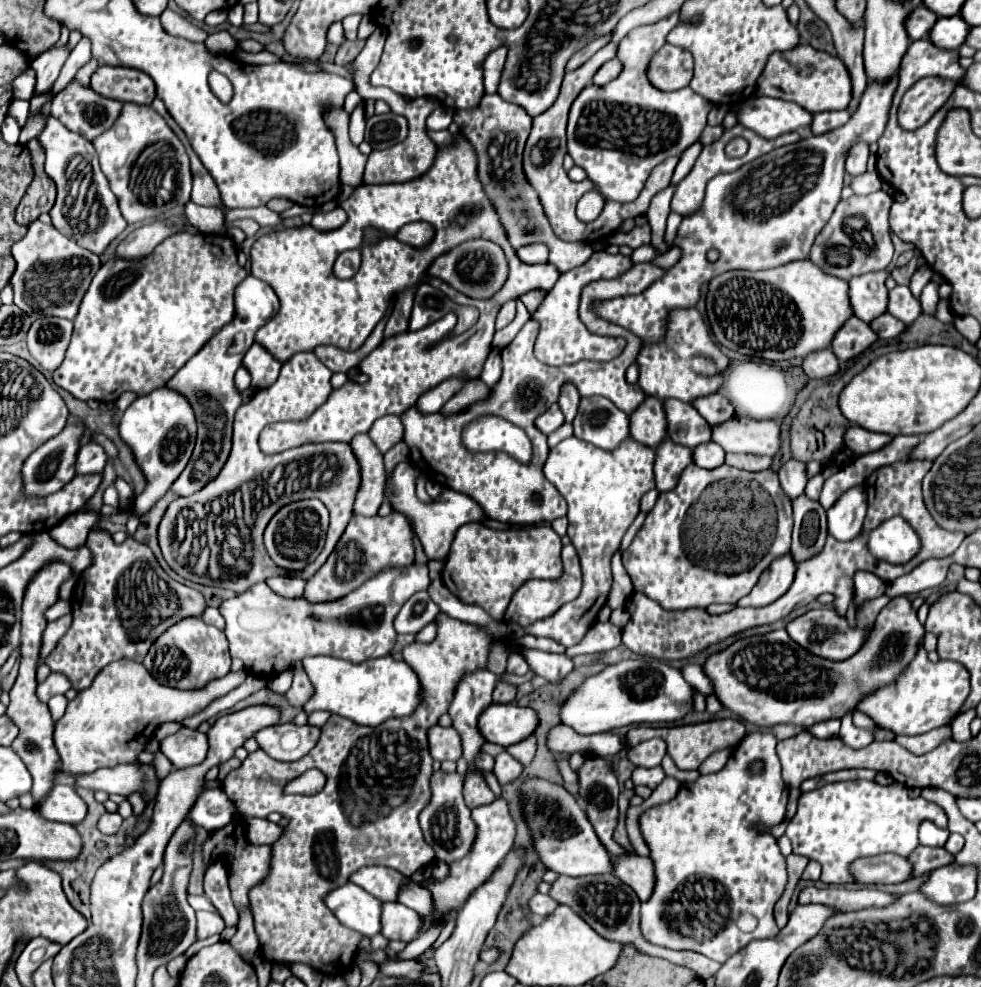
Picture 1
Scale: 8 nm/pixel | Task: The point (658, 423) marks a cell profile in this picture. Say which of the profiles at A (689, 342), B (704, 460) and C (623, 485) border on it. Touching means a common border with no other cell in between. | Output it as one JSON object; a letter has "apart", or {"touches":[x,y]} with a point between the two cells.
{"A":{"touches":[654,396]},"B":"apart","C":{"touches":[641,442]}}

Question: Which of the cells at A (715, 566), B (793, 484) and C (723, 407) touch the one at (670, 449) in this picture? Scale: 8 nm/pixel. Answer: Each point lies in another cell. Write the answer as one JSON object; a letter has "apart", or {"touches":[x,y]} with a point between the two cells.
{"A":{"touches":[677,480]},"B":"apart","C":"apart"}

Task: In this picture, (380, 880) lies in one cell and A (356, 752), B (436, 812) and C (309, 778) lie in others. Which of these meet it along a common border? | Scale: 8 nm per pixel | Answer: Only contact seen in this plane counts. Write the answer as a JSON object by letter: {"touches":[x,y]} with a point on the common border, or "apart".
{"A":{"touches":[361,867]},"B":"apart","C":"apart"}

